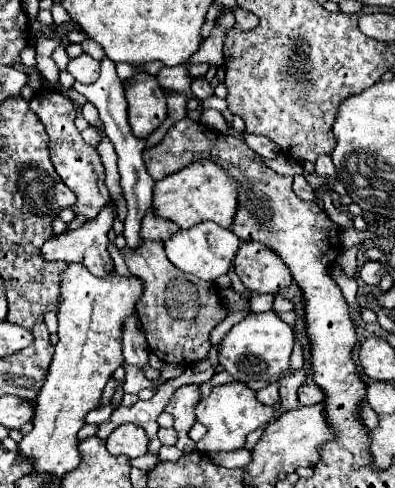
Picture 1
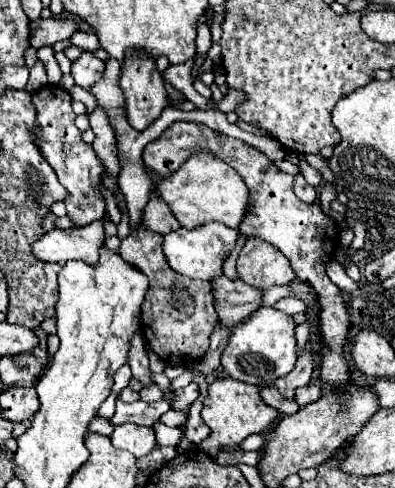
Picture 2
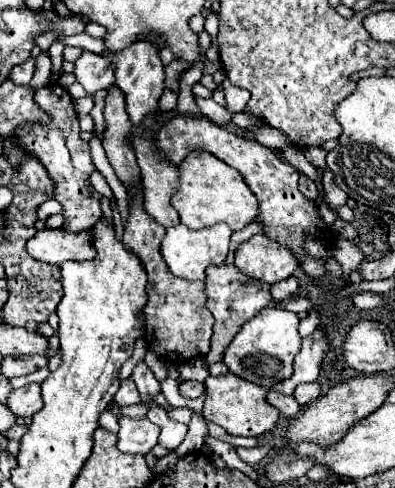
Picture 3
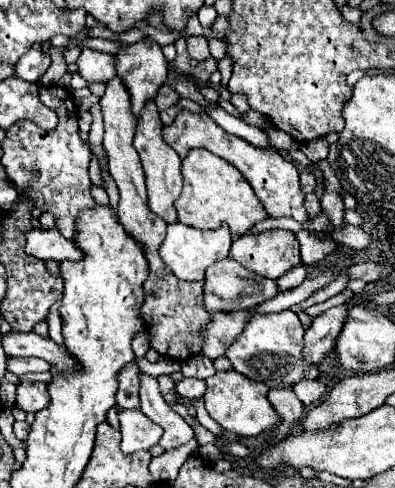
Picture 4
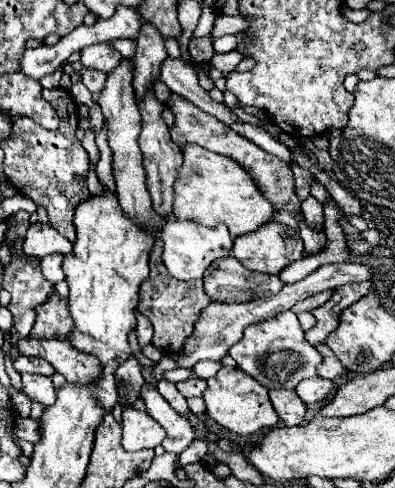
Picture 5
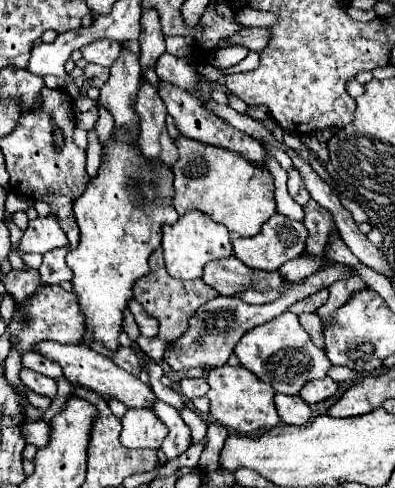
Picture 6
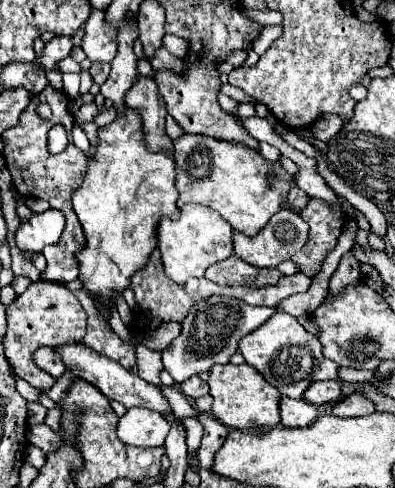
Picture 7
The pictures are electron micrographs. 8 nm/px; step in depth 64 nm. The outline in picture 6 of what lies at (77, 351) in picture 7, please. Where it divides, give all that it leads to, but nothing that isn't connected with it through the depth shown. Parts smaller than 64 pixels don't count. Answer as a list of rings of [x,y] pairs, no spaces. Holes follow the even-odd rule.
[[[46,340],[46,342],[34,344],[32,350],[36,350],[38,354],[46,356],[52,362],[56,362],[62,368],[62,374],[70,384],[84,386],[92,392],[98,392],[106,400],[116,398],[116,400],[124,402],[128,408],[150,408],[152,400],[156,398],[148,384],[144,384],[142,380],[136,380],[136,376],[124,372],[110,358],[100,356],[98,352],[94,352],[92,348],[88,348],[84,344],[56,344],[52,340]]]

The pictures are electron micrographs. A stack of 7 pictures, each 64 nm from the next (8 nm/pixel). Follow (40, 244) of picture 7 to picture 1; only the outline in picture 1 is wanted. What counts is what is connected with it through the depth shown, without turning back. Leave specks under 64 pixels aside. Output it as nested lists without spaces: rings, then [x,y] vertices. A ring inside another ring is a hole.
[[[110,202],[108,206],[104,206],[96,218],[88,220],[84,226],[76,228],[76,230],[68,230],[66,234],[60,234],[48,242],[44,242],[40,254],[46,260],[62,260],[62,262],[74,262],[74,264],[84,264],[94,276],[108,276],[108,272],[112,272],[114,262],[108,254],[108,232],[112,230],[112,224],[116,220],[116,202]]]

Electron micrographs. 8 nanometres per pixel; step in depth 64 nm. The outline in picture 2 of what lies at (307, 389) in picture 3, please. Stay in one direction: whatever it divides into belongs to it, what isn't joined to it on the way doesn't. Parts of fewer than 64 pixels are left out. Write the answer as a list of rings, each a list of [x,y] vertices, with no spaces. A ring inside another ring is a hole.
[[[306,384],[306,386],[296,390],[298,406],[306,406],[310,402],[316,402],[316,400],[320,400],[320,396],[322,396],[322,386],[320,384]]]

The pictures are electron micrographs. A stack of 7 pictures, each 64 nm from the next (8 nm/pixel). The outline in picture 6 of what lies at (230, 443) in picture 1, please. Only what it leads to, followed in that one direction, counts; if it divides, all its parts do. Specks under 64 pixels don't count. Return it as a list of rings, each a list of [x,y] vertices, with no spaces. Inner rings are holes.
[[[220,366],[210,370],[206,376],[206,382],[210,390],[206,392],[206,398],[210,400],[210,416],[240,434],[254,432],[258,428],[274,428],[280,424],[278,412],[274,408],[274,388],[270,384],[264,384],[262,380],[256,380],[252,372],[248,372],[244,366]]]

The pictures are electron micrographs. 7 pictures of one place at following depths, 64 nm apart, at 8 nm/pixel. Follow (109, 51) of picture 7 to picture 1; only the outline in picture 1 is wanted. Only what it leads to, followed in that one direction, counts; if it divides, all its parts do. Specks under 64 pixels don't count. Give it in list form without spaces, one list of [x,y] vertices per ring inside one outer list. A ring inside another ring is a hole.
[[[80,54],[78,58],[72,58],[68,62],[66,70],[74,76],[74,80],[78,80],[82,84],[92,84],[100,76],[100,62],[90,58],[88,54]]]

